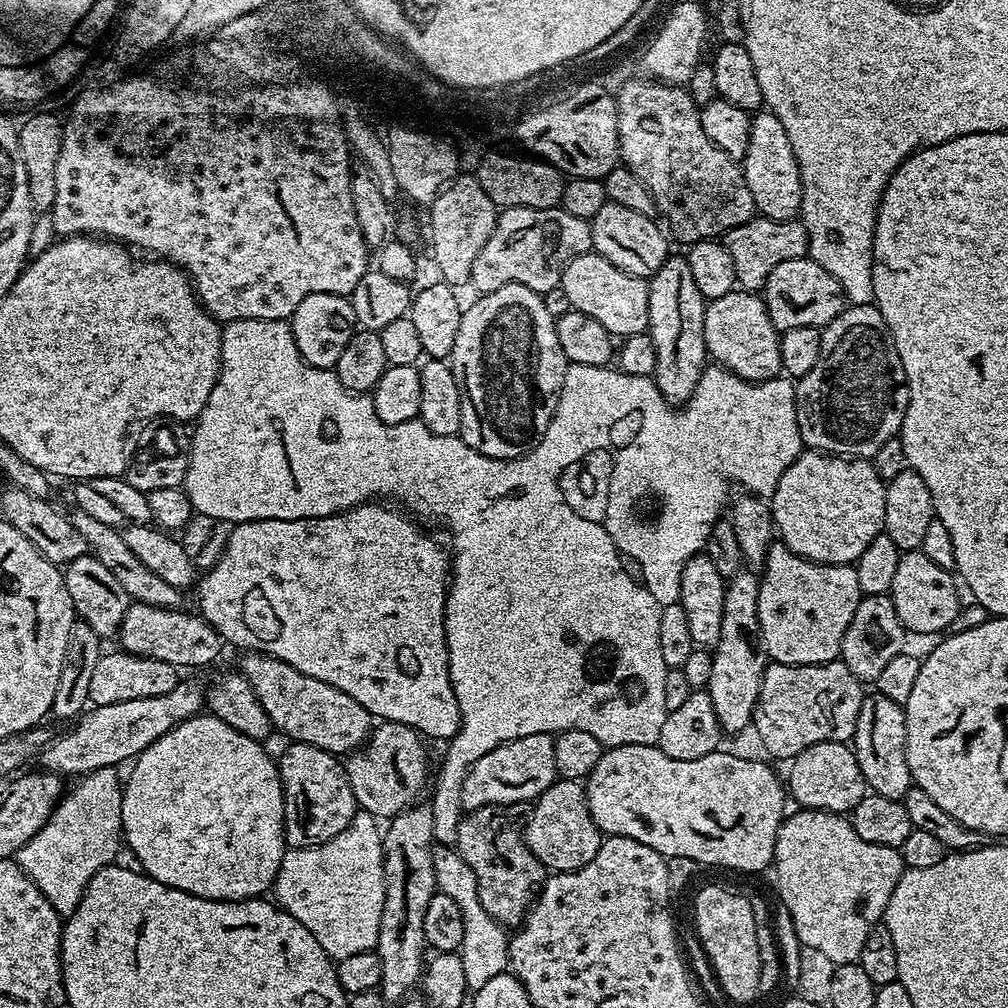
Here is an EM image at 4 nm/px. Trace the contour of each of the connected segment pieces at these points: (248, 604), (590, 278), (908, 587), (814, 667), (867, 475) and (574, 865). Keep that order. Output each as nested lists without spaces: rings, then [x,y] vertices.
[[[387,503],[359,504],[341,515],[323,516],[313,520],[247,520],[245,524],[235,525],[228,533],[228,541],[220,561],[203,573],[204,581],[199,581],[198,612],[229,645],[237,644],[238,647],[244,648],[240,650],[273,656],[294,666],[294,670],[302,670],[302,674],[310,674],[310,678],[318,678],[322,682],[332,684],[338,690],[350,694],[354,702],[362,702],[362,706],[373,718],[379,718],[384,722],[393,720],[415,728],[421,737],[429,741],[432,739],[448,742],[460,729],[458,698],[454,698],[452,683],[448,677],[448,647],[444,629],[446,573],[450,568],[450,556],[445,545],[443,548],[434,537],[427,536],[424,533],[427,531],[415,519],[409,518],[399,507],[387,508],[384,504]]]
[[[591,251],[576,256],[566,265],[559,288],[566,290],[566,298],[570,298],[575,311],[598,318],[613,337],[623,338],[648,331],[648,286],[645,277],[626,274]]]
[[[917,550],[901,555],[890,595],[894,610],[898,610],[898,618],[905,630],[909,633],[921,632],[922,635],[928,636],[931,632],[943,633],[953,627],[951,624],[960,612],[959,591],[961,592],[961,589],[958,587],[957,577],[949,569],[934,566],[934,562],[926,558],[923,550]]]
[[[837,658],[828,664],[778,664],[769,663],[764,670],[762,686],[758,694],[756,712],[752,715],[752,724],[760,744],[772,756],[784,762],[791,761],[802,750],[818,742],[848,742],[856,735],[858,714],[866,695],[862,690],[862,681],[846,667],[843,660]]]
[[[804,450],[801,451],[800,457],[782,474],[778,486],[771,494],[770,507],[772,510],[772,523],[775,531],[778,533],[779,539],[794,554],[805,556],[807,560],[813,560],[819,564],[855,565],[857,558],[862,554],[862,550],[866,550],[866,546],[870,546],[870,542],[874,542],[874,538],[884,532],[884,511],[886,510],[886,498],[884,497],[885,487],[885,481],[881,480],[880,475],[876,473],[875,463],[869,462],[867,459],[845,458],[826,452]]]
[[[557,778],[542,795],[536,797],[531,805],[528,824],[524,828],[524,841],[534,854],[534,858],[538,858],[538,862],[542,862],[545,869],[551,870],[553,873],[573,872],[586,866],[586,862],[590,862],[590,858],[594,858],[594,854],[598,854],[601,839],[600,827],[597,826],[590,814],[588,793],[581,781]]]

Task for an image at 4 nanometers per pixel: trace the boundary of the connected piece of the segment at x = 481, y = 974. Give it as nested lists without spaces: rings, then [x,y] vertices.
[[[452,846],[437,847],[433,856],[437,891],[446,894],[446,898],[454,898],[458,910],[462,910],[462,946],[458,954],[462,958],[466,986],[469,990],[481,988],[490,982],[490,978],[498,978],[498,974],[509,971],[509,933],[504,925],[486,914],[482,898],[478,898],[478,882],[474,870],[470,870],[470,862],[466,862],[466,858],[462,858],[462,854]]]

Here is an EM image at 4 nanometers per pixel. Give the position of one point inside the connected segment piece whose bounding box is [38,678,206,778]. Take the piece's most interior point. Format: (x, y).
(104, 736)

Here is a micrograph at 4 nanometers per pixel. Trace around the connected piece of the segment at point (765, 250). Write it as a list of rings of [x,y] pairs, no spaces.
[[[757,215],[742,226],[725,232],[722,243],[726,250],[730,250],[730,258],[734,261],[736,283],[746,292],[759,293],[774,266],[791,260],[802,260],[808,256],[808,231],[799,219],[771,220]]]

